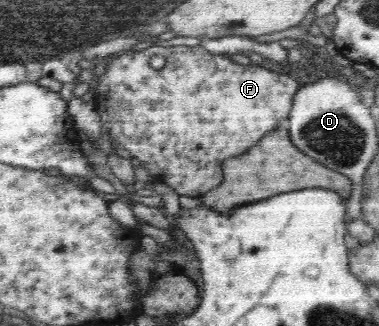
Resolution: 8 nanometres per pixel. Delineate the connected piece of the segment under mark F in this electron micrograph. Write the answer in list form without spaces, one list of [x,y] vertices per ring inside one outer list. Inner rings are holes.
[[[153,45],[146,48],[146,50],[140,50],[140,52],[129,49],[114,55],[116,58],[106,66],[106,73],[99,77],[99,83],[95,90],[97,97],[95,100],[96,108],[98,114],[101,116],[102,126],[104,130],[109,130],[110,136],[113,139],[112,144],[117,144],[125,148],[130,152],[132,157],[138,158],[142,162],[153,178],[152,183],[164,182],[164,184],[171,186],[179,196],[199,196],[218,186],[222,182],[222,168],[218,166],[218,162],[222,162],[228,156],[240,156],[240,154],[244,154],[246,150],[250,150],[252,146],[256,146],[258,140],[264,134],[276,130],[280,126],[280,122],[284,118],[288,118],[290,106],[292,106],[292,96],[297,94],[298,90],[298,82],[290,76],[266,70],[266,68],[261,66],[236,63],[231,60],[229,55],[212,54],[212,52],[207,52],[204,48],[201,48],[200,45],[192,46],[192,48],[188,46],[162,48],[162,46]],[[158,55],[164,56],[166,65],[161,70],[154,70],[154,68],[150,68],[150,59]]]

